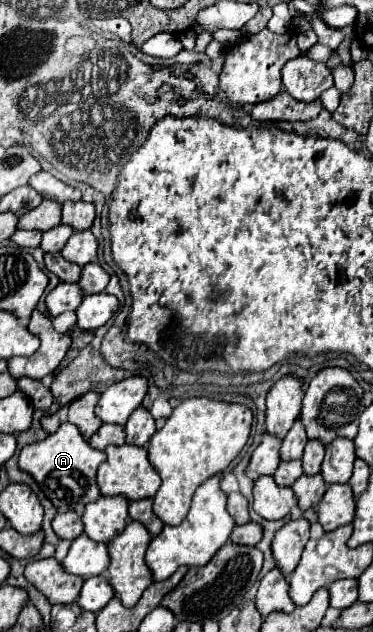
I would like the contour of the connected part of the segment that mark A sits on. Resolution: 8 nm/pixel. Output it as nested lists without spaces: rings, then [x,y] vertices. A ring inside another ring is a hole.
[[[62,423],[56,433],[48,435],[42,441],[26,445],[20,451],[18,465],[22,471],[28,471],[38,481],[40,489],[58,511],[78,511],[82,515],[84,507],[100,497],[96,471],[104,459],[104,451],[90,447],[90,443],[80,435],[76,425]]]

